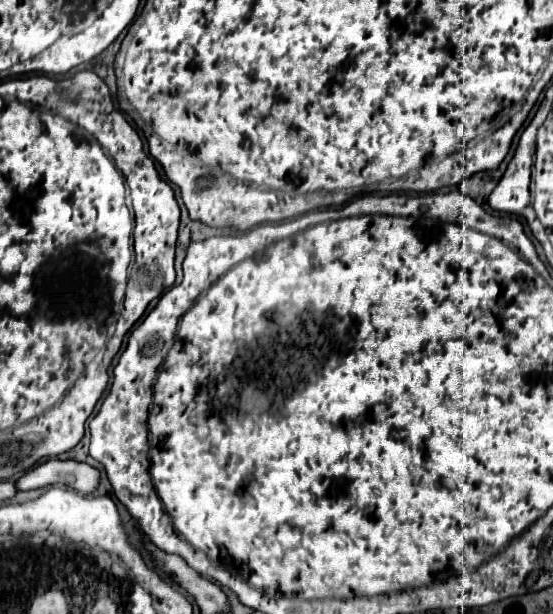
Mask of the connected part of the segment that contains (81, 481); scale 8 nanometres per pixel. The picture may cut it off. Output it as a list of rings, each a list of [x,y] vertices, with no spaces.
[[[51,458],[37,464],[17,480],[19,490],[45,488],[53,484],[65,484],[81,494],[91,494],[99,486],[99,470],[77,460]]]

